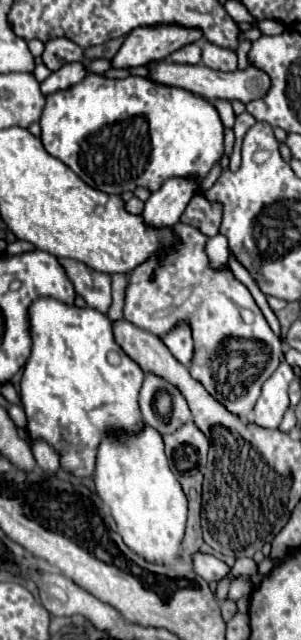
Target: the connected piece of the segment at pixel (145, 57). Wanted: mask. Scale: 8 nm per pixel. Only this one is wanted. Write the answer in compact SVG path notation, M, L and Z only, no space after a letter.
M159 25L157 29L133 29L111 59L111 67L129 69L167 59L173 51L199 41L199 29L181 29L179 25Z

